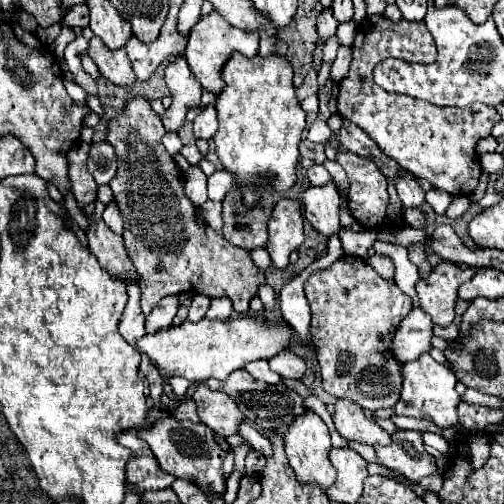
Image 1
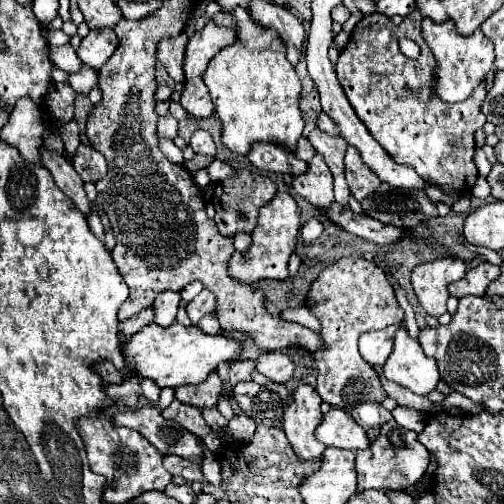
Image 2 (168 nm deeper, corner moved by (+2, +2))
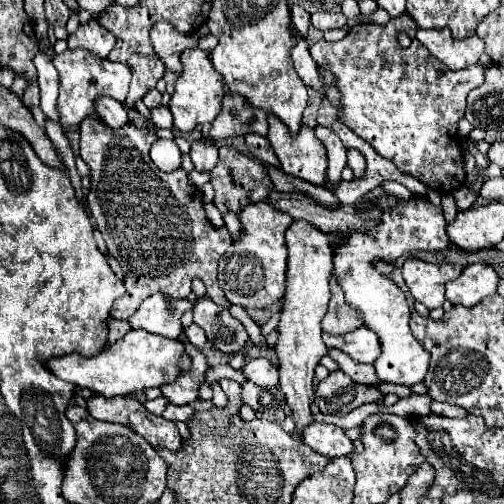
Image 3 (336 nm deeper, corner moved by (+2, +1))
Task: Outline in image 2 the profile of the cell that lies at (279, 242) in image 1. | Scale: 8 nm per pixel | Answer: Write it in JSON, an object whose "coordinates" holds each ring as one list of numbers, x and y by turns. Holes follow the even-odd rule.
{"coordinates":[[278,192,274,200,264,204,258,214,258,226,252,230,252,244,246,252,234,252,228,260,228,276,232,280,252,284,256,280,286,280,288,258,292,256,300,232,300,208,288,192]]}

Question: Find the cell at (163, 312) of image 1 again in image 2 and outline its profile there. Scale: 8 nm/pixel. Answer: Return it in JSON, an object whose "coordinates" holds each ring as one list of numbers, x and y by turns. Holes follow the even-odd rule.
{"coordinates":[[146,308,146,310,138,312,136,316,124,320,124,322,122,322,122,328,120,328,120,334,132,336,132,334,136,334,146,322,152,322,152,308]]}

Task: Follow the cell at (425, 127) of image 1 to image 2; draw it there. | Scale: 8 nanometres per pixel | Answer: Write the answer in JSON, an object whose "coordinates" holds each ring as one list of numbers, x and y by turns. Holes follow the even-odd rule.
{"coordinates":[[416,10,404,18,402,24,392,24,390,18,382,16,380,12,364,16,356,28,352,30,350,42,342,48,338,62,336,62,336,74,338,80,358,114,358,118,364,122,368,132,374,136,374,140,386,150,386,154,396,162,404,164,416,170,416,174,426,182,434,186,448,186,450,190,470,190,476,184,476,168,474,168,474,132,480,130,486,124,486,118,482,118,480,104,486,96,484,92,484,82,476,88,474,94,468,96,468,100,458,102,458,104,448,104,438,100,434,92,434,74,436,74,436,60,428,48,428,44,422,40,420,34,420,22,422,14],[410,32,416,32,416,44,420,46,420,56,416,60,406,58,398,50,398,40,402,36,412,36]]}

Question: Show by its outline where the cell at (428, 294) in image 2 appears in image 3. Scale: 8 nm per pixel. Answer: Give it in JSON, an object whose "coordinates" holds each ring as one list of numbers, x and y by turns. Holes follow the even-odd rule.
{"coordinates":[[406,259,402,273,404,281,414,295,416,301,424,303,428,311,444,305,444,285,446,281,454,281,462,273,460,263,426,263,420,259]]}

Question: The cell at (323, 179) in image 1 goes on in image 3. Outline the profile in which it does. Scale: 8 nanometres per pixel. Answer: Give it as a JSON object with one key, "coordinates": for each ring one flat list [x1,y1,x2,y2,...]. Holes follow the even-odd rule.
{"coordinates":[[248,133,246,137,246,145,248,145,248,151,252,157,256,157,258,161,262,161,264,165,272,165,272,167,280,167,280,161,270,145,270,141,266,137,258,137,254,133]]}

